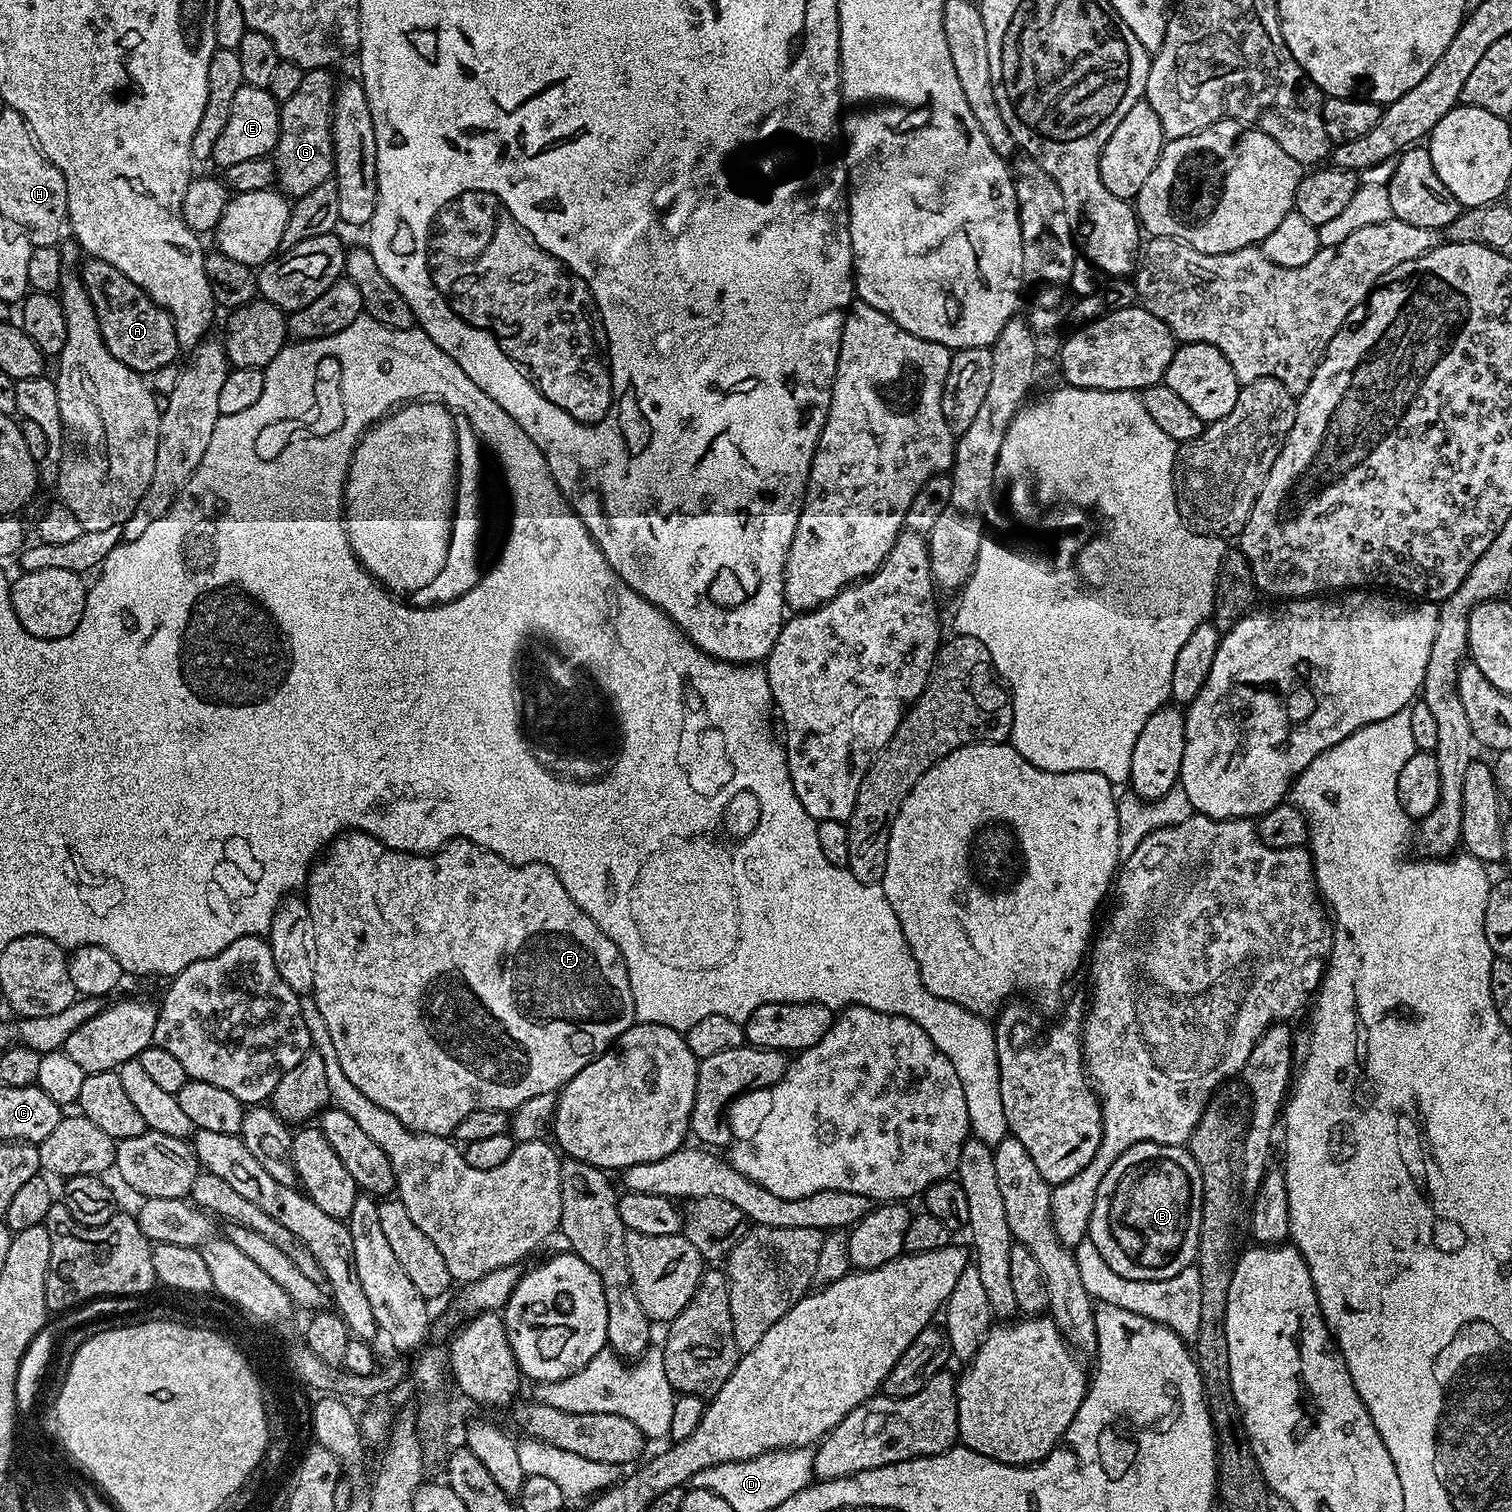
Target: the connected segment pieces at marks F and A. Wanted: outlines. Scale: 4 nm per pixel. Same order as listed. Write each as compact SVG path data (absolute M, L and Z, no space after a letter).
M344 830L328 845L322 859L312 865L306 881L306 899L318 950L311 995L316 997L318 1010L322 1010L326 1030L330 1030L330 1042L338 1050L338 1062L342 1062L346 1078L370 1102L382 1106L382 1110L390 1110L398 1122L415 1132L448 1138L455 1133L458 1122L466 1114L474 1114L474 1110L511 1110L526 1102L526 1098L534 1098L534 1094L559 1093L574 1074L594 1062L594 1058L611 1048L626 1029L637 1023L630 978L618 946L566 894L558 874L548 864L507 864L498 854L459 838L431 854L399 852L383 847L365 832Z
M91 258L85 261L84 268L82 264L79 269L80 279L90 294L106 350L110 350L118 362L126 362L126 366L141 374L151 374L162 366L176 364L176 355L181 355L182 349L174 334L174 322L170 314L151 300L146 290L130 282L122 270L114 270L110 262Z

